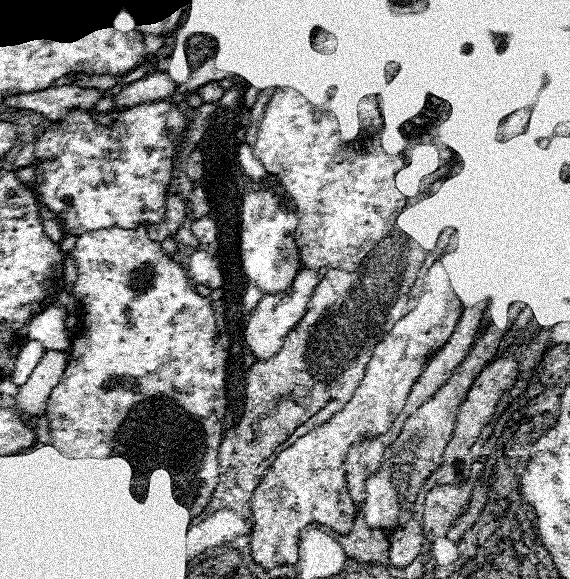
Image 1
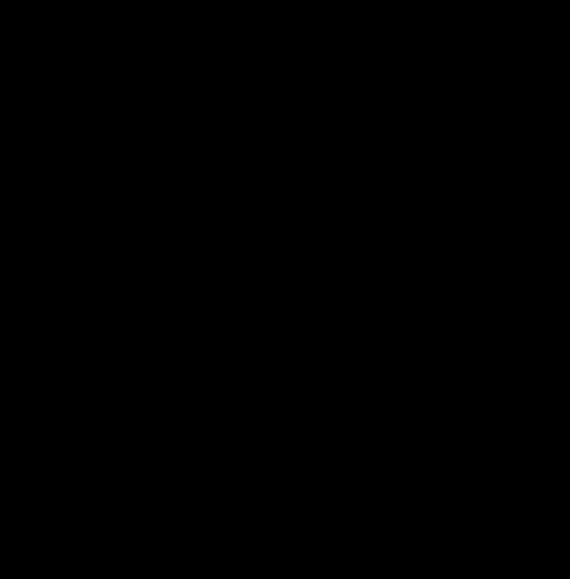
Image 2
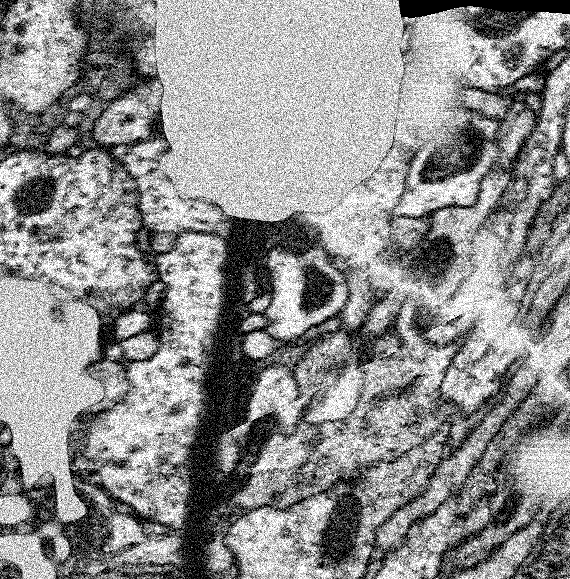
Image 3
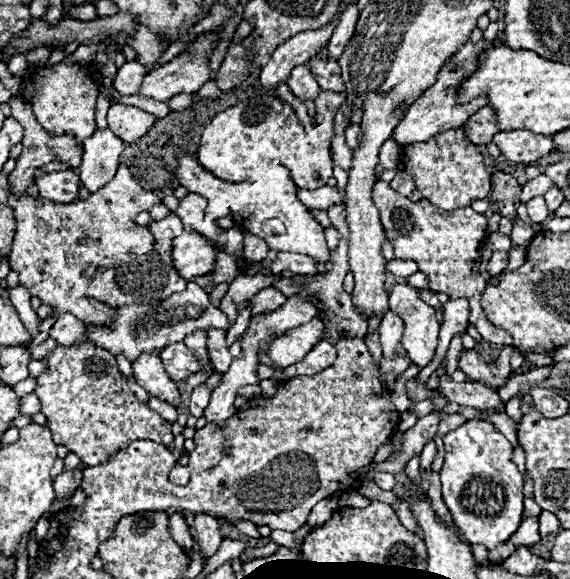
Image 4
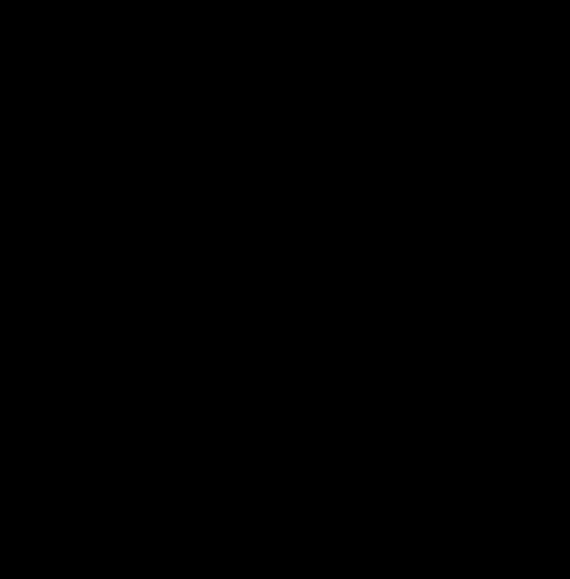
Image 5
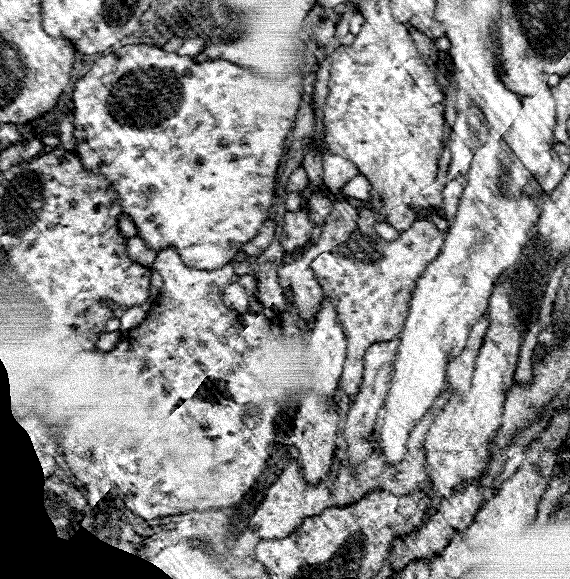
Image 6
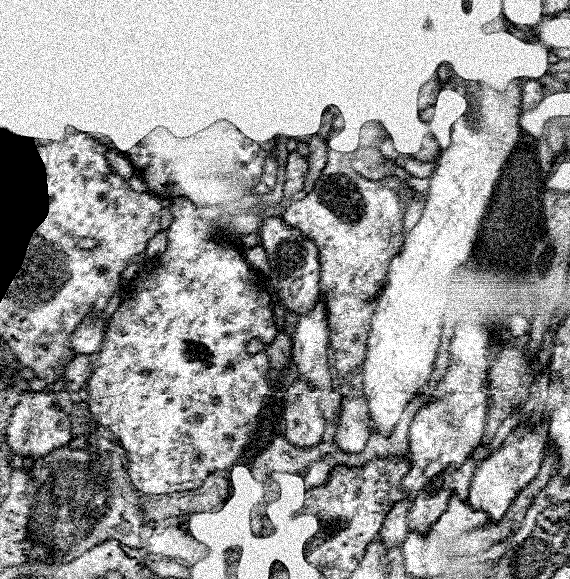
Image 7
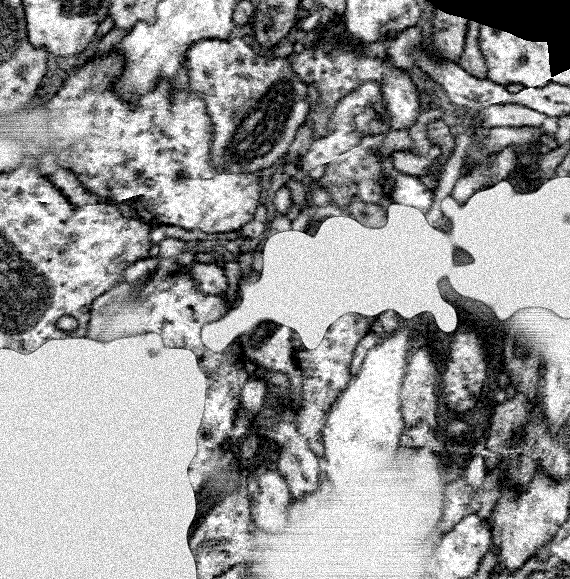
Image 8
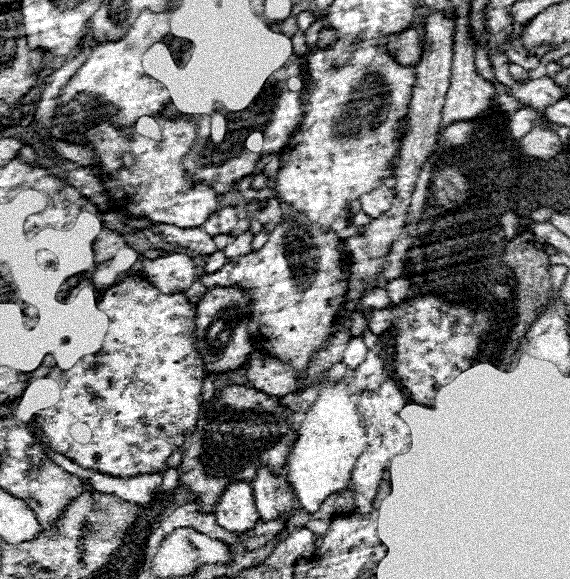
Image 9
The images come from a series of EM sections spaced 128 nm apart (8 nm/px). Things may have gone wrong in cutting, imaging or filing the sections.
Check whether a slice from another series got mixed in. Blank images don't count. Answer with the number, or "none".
4

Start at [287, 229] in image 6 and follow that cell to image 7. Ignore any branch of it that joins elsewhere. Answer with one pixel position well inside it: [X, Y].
[297, 169]

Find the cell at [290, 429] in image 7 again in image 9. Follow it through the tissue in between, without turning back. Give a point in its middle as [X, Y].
[236, 512]

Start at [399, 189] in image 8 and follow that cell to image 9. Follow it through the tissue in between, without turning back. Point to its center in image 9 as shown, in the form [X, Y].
[374, 204]

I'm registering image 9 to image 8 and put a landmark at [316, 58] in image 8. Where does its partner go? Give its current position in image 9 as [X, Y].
[308, 46]

